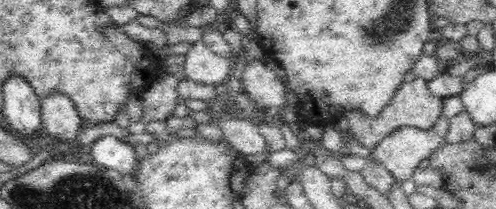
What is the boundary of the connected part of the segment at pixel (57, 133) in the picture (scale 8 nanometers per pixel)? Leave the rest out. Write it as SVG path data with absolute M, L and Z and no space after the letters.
M50 93L41 98L43 136L54 142L76 142L84 120L74 106L74 101L62 93Z

